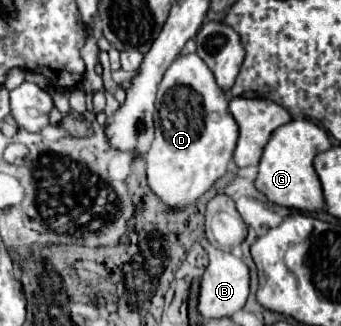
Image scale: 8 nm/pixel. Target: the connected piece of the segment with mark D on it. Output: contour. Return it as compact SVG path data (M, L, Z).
M179 56L157 90L159 132L145 158L151 190L167 206L187 206L201 198L227 172L239 138L237 122L227 112L227 94L217 86L209 66L197 56Z

